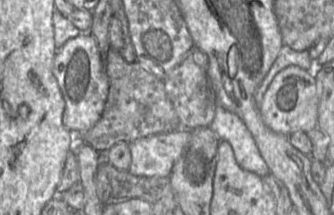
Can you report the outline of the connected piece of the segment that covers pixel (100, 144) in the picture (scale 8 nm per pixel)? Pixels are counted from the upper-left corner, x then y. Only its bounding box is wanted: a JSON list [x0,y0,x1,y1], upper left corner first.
[76,47,180,153]

